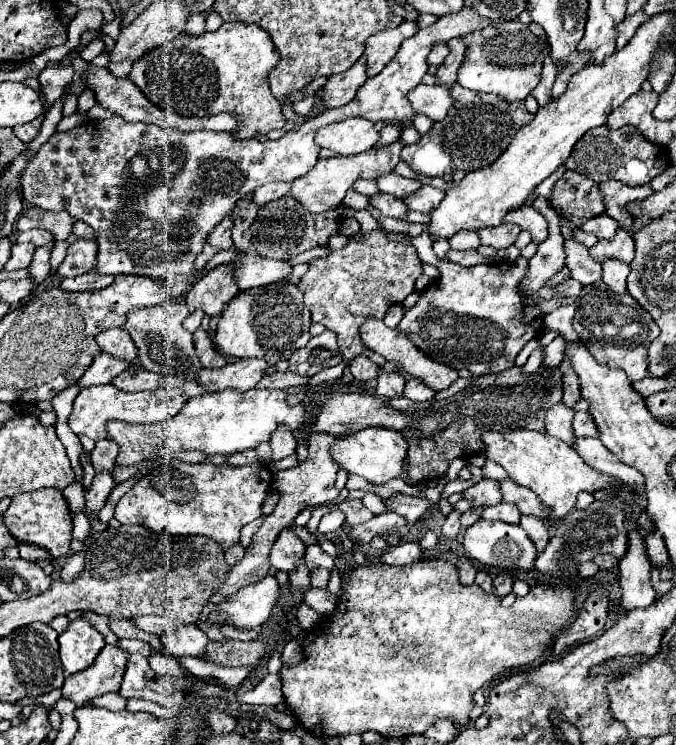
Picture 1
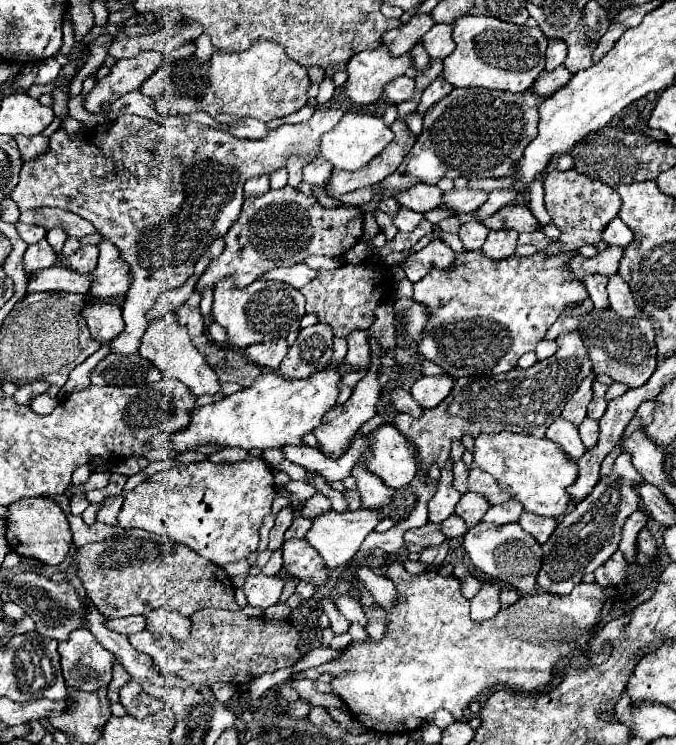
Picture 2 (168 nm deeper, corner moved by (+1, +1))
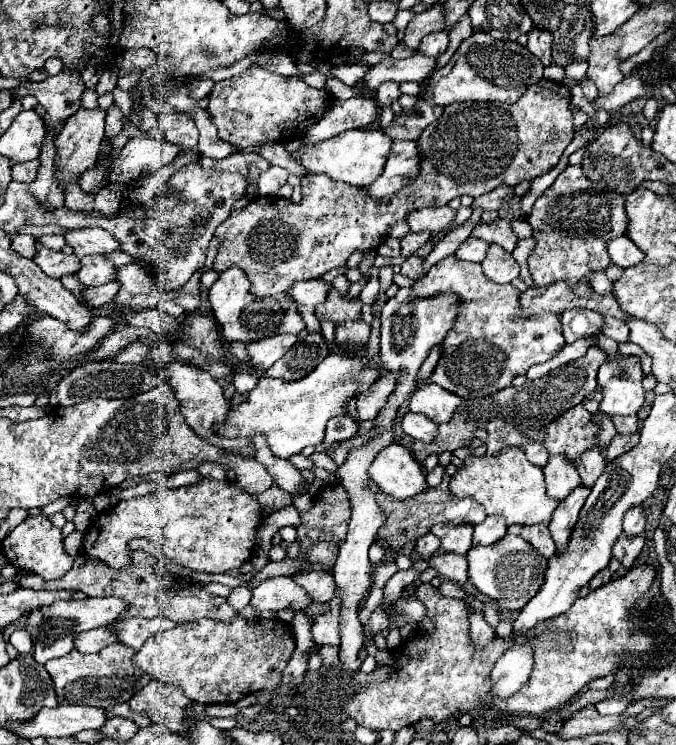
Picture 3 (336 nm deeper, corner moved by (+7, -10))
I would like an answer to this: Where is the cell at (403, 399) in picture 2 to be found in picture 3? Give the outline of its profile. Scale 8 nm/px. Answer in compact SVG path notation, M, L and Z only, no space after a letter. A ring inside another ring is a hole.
M406 412L400 424L402 424L404 434L422 442L432 442L438 430L438 426L432 420L428 420L424 414L414 414L414 412Z

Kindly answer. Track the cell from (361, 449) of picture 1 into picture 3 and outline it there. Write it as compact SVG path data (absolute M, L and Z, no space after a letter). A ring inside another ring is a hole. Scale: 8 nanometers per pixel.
M392 442L374 458L368 474L382 494L390 494L396 500L410 498L428 488L422 466L410 450L398 442Z

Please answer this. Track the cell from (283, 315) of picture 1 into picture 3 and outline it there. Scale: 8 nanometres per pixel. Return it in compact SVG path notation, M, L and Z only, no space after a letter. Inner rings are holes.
M228 268L218 276L218 280L208 290L208 302L212 308L214 320L218 322L226 342L250 344L254 340L274 336L280 322L284 320L284 312L282 312L278 300L274 300L272 296L258 298L258 296L250 294L248 288L250 288L250 282L244 276L244 272L240 268Z

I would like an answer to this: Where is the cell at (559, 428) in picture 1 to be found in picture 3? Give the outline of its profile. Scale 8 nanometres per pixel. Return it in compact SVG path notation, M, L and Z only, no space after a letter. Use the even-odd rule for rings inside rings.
M550 456L548 464L544 466L544 476L546 476L548 496L556 500L564 500L580 484L576 466L570 464L566 456Z

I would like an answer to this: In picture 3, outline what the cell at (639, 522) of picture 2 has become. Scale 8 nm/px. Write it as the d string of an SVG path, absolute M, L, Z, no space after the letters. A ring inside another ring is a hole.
M634 506L624 514L624 534L626 536L642 534L644 524L646 524L646 518L644 518L644 512L642 512L640 506Z

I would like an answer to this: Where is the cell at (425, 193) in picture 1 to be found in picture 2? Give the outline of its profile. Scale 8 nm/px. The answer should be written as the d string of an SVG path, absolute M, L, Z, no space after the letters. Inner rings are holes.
M452 189L444 193L444 205L442 207L452 207L456 213L472 213L476 211L484 201L488 199L486 191L480 189Z

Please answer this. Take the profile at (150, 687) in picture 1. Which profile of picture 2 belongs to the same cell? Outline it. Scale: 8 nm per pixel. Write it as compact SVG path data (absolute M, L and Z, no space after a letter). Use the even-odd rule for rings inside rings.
M130 681L128 685L124 685L120 689L120 703L124 705L126 713L136 719L148 717L148 715L164 709L162 701L156 701L152 697L144 697L144 693L140 693L140 687L136 685L136 681Z

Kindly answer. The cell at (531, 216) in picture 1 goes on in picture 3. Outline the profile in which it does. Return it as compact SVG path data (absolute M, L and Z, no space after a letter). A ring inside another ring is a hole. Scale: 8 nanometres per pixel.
M496 218L492 224L478 224L472 230L474 238L482 238L488 244L498 244L506 252L512 252L518 244L518 236L512 230L512 222L506 218Z

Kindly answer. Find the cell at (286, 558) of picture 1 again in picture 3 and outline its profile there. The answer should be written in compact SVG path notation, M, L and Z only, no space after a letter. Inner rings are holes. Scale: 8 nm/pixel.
M316 570L298 572L298 574L292 576L292 580L298 586L302 586L314 602L330 602L332 596L334 596L334 590L336 590L334 578L326 572L316 572Z

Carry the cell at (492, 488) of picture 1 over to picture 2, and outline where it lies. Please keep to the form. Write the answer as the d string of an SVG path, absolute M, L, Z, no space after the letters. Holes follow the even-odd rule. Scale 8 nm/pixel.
M466 493L456 503L454 513L464 519L464 523L466 523L468 529L472 529L476 523L480 523L480 519L484 517L484 513L488 509L490 509L490 505L484 501L484 497L476 497L474 493Z

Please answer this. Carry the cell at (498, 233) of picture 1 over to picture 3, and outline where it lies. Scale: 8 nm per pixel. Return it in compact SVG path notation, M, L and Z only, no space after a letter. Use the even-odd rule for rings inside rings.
M490 244L486 258L482 260L482 268L484 274L498 284L508 284L520 274L520 266L514 256L496 244Z

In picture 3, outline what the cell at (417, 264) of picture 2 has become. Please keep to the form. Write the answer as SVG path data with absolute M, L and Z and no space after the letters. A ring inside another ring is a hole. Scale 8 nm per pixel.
M410 256L402 266L400 266L400 274L406 276L406 278L412 278L412 280L418 280L422 274L424 274L424 258L418 258L418 256Z

